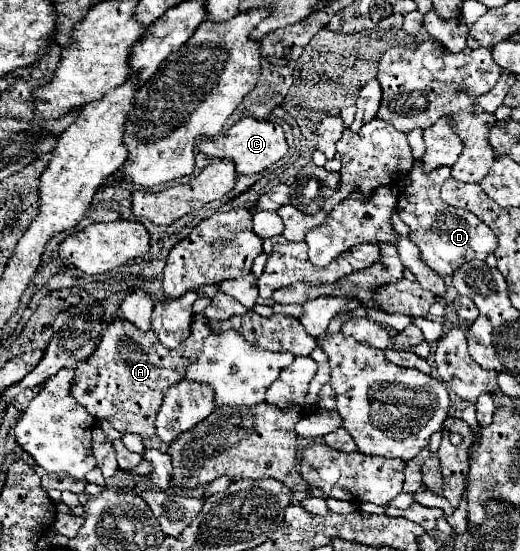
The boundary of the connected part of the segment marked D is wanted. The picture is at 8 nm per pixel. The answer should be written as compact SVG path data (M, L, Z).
M417 160L409 178L411 184L403 188L399 196L397 212L409 228L411 234L409 238L419 246L423 260L431 266L433 272L439 276L449 276L453 274L461 264L479 258L485 260L497 244L497 238L489 226L485 226L475 214L469 214L465 208L453 208L445 204L439 196L443 182L451 176L449 166L441 166L437 170L425 172L423 170L423 160Z

